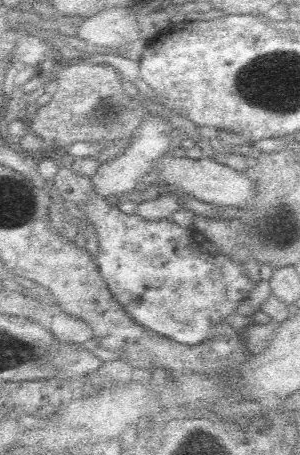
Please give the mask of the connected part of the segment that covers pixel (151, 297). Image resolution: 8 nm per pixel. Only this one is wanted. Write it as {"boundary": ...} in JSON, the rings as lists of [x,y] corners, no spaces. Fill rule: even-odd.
{"boundary":[[[61,165],[55,177],[48,183],[48,187],[51,189],[56,199],[60,202],[66,202],[67,210],[71,209],[73,212],[76,212],[82,216],[82,218],[85,218],[86,223],[93,224],[93,227],[97,229],[97,237],[99,237],[99,255],[97,255],[97,263],[99,263],[99,269],[101,269],[103,279],[107,281],[111,293],[117,297],[117,301],[121,301],[121,305],[129,311],[129,315],[133,317],[133,320],[149,328],[150,331],[157,332],[162,336],[168,337],[170,340],[182,344],[195,345],[196,343],[202,342],[206,337],[209,337],[209,334],[212,332],[213,324],[219,324],[220,321],[225,320],[228,315],[236,314],[235,311],[241,301],[246,299],[251,291],[254,291],[254,284],[247,276],[245,268],[243,268],[243,261],[241,261],[243,257],[238,255],[231,248],[221,249],[213,245],[211,241],[207,241],[201,233],[199,233],[199,239],[197,239],[197,237],[195,237],[195,229],[183,229],[183,227],[177,225],[177,221],[173,221],[172,219],[148,220],[140,217],[136,212],[133,213],[133,215],[126,215],[113,203],[113,199],[108,200],[106,197],[102,197],[95,192],[95,186],[93,186],[91,176],[77,174],[77,172],[69,166]]]}

